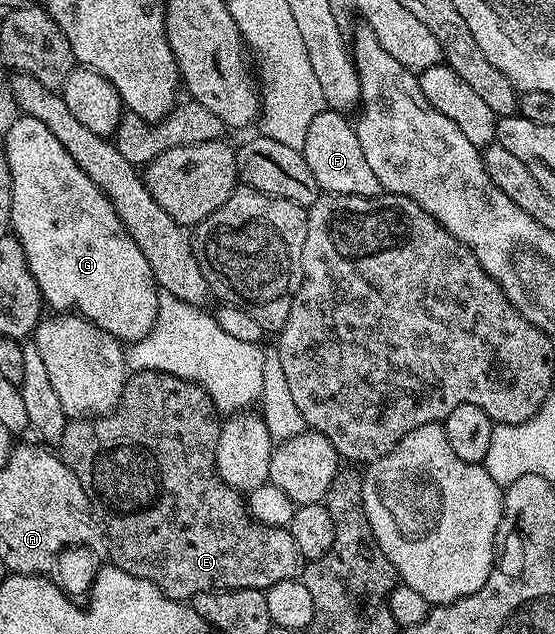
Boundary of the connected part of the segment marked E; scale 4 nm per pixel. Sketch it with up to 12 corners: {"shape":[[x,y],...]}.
{"shape":[[140,371],[60,457],[168,599],[301,576],[216,469],[201,387]]}

